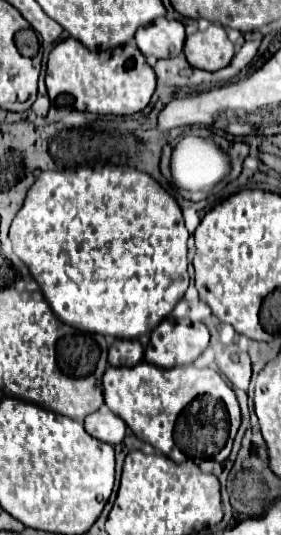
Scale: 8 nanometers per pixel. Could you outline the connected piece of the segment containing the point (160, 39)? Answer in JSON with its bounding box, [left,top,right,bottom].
[135,18,185,58]

